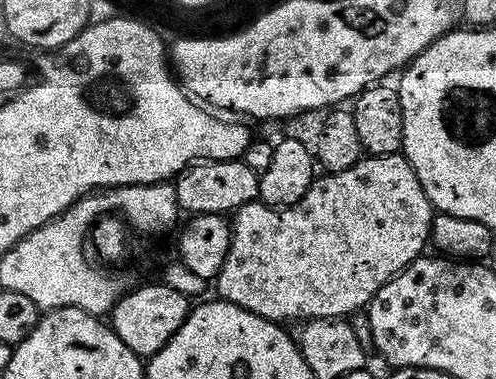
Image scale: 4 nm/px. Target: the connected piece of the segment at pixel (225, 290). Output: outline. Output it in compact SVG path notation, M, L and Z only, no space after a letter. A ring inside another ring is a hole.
M401 153L366 156L347 171L318 176L307 195L288 209L274 209L258 199L235 210L227 259L215 278L216 296L278 323L356 314L368 306L383 283L426 252L434 216L423 183L419 183L419 175L406 157Z

